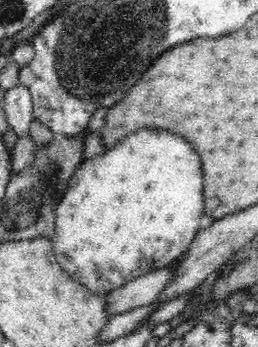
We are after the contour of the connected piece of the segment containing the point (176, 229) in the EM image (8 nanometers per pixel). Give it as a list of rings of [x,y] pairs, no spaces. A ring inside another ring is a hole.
[[[148,128],[136,130],[136,132],[128,134],[124,140],[120,140],[120,144],[116,144],[116,148],[106,150],[102,156],[85,160],[82,164],[78,165],[78,170],[74,172],[72,180],[68,182],[68,188],[64,190],[64,196],[62,196],[58,210],[56,210],[56,226],[51,240],[53,251],[60,266],[64,269],[64,272],[77,283],[89,288],[89,290],[94,292],[97,296],[106,298],[113,292],[112,290],[120,288],[120,286],[134,280],[137,276],[151,270],[162,268],[164,265],[178,262],[189,250],[198,232],[209,222],[207,217],[204,216],[202,176],[204,176],[204,174],[202,174],[200,156],[198,156],[196,150],[192,148],[192,144],[186,142],[182,136],[178,136],[178,134],[174,134],[174,132],[158,130],[158,128],[152,128],[152,130],[148,130]]]

